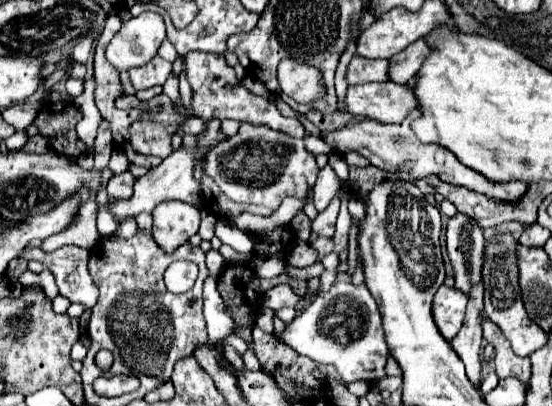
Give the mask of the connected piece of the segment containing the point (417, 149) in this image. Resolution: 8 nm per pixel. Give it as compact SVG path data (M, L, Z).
M414 109L408 113L408 117L402 123L388 123L388 125L380 125L376 121L364 121L364 123L350 123L344 129L336 131L336 133L324 133L324 139L328 143L334 143L336 149L340 153L346 151L358 151L360 155L364 155L372 165L386 169L386 171L396 171L402 163L412 163L410 165L410 175L412 177L426 177L426 175L438 175L442 181L446 183L454 183L454 185L462 185L474 191L480 191L492 199L498 201L516 201L526 193L526 187L522 181L508 181L508 183L494 183L488 181L482 173L476 173L474 169L468 169L464 163L458 161L458 157L454 153L450 153L448 149L440 147L440 145L424 145L424 143L416 143L416 135L410 129L410 123L420 117L420 111Z

